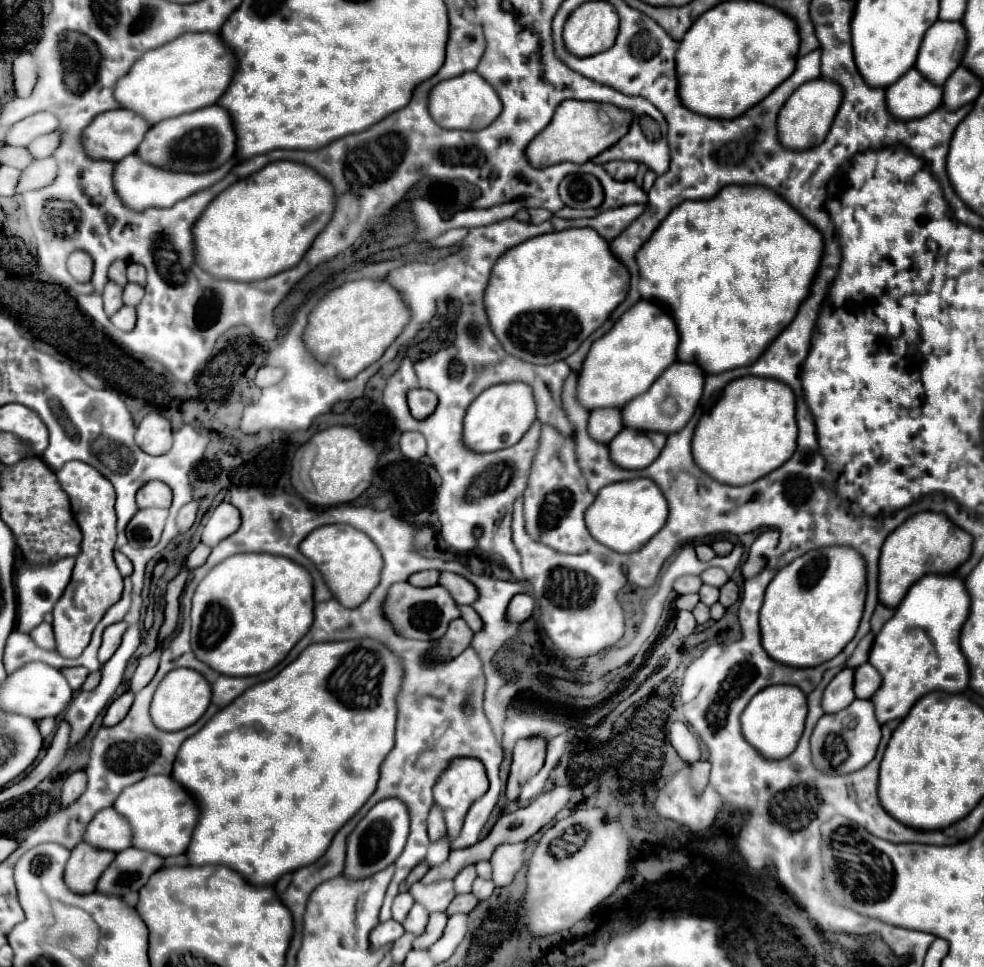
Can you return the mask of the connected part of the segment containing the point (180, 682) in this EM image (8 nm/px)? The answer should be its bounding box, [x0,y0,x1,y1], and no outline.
[150,668,212,732]

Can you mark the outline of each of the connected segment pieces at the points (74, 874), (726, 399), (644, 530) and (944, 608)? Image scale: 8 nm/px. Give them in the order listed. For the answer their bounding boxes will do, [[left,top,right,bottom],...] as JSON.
[[64,842,112,894],[692,376,798,484],[586,478,668,552],[870,572,968,724]]

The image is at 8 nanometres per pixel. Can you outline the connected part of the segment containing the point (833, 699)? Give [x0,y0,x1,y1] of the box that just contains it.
[822,668,856,714]

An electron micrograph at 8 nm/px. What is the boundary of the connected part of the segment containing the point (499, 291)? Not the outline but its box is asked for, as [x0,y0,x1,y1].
[484,228,628,364]

